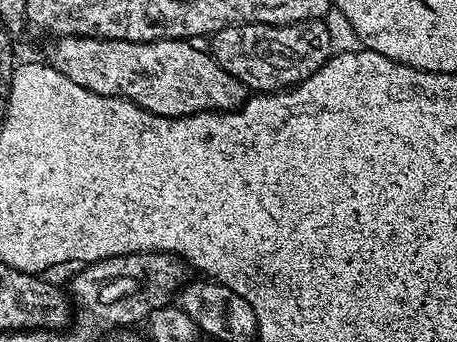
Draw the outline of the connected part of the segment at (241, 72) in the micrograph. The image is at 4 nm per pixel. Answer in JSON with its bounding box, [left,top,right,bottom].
[211,20,334,94]

